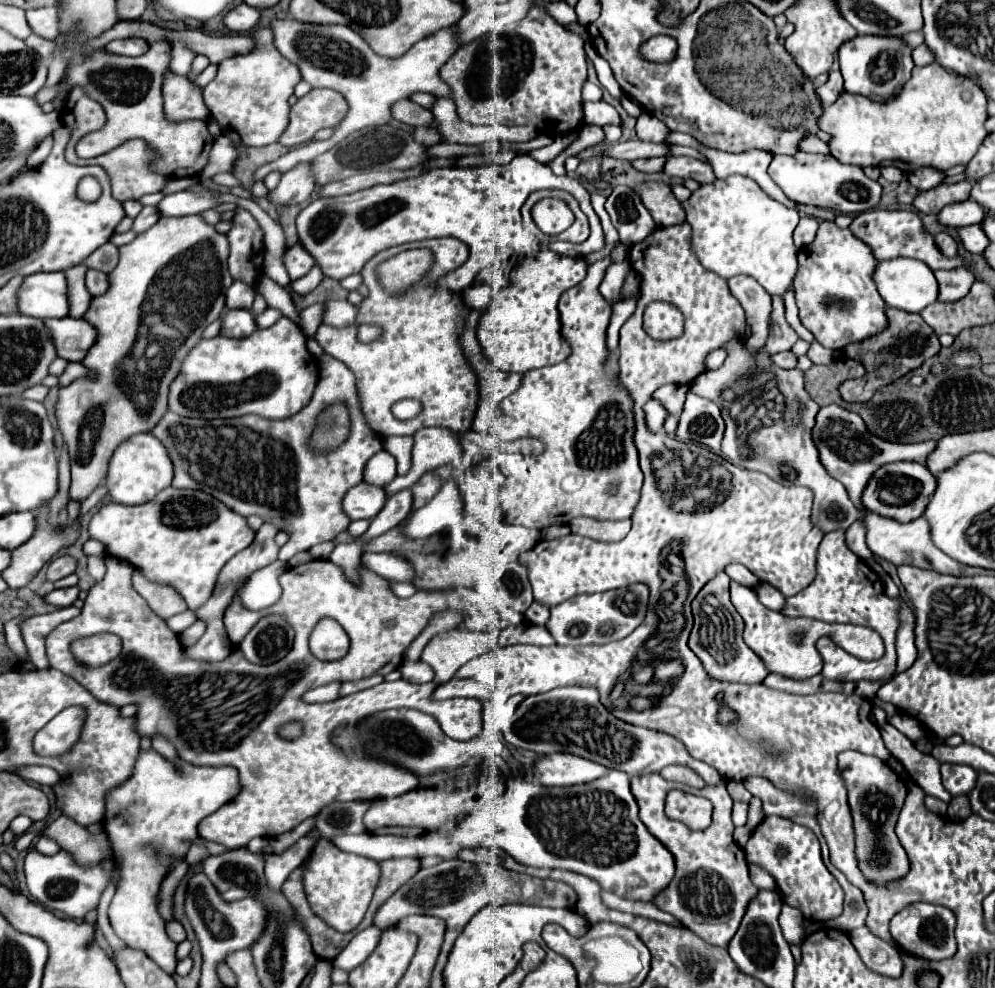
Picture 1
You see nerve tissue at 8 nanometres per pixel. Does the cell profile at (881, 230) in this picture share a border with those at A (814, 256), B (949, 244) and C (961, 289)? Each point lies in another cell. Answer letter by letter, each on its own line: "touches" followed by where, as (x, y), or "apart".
A: touches (865, 244)
B: touches (941, 250)
C: touches (952, 269)

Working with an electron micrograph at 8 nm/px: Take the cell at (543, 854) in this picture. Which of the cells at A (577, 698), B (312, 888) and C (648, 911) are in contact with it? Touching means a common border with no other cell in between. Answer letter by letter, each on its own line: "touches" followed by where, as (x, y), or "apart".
A: touches (620, 770)
B: touches (352, 852)
C: touches (639, 900)

